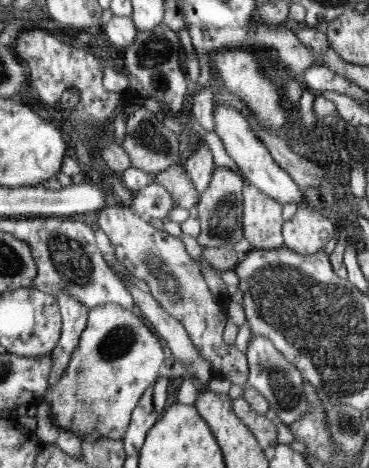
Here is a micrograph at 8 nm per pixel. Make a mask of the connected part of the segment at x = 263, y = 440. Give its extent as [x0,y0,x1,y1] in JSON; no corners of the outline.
[232,398,280,450]

